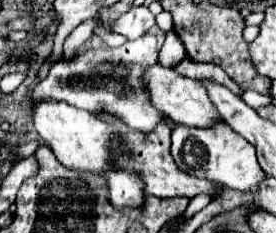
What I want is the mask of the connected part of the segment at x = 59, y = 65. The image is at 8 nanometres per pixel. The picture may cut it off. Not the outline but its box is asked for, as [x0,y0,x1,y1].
[30,34,172,134]

